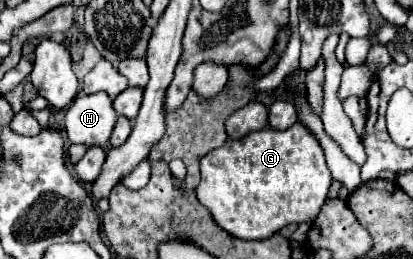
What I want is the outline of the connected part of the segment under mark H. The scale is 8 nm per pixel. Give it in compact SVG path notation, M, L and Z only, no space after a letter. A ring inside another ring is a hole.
M102 91L74 99L64 117L70 143L82 143L86 147L106 145L114 123L116 111L112 107L112 99Z

